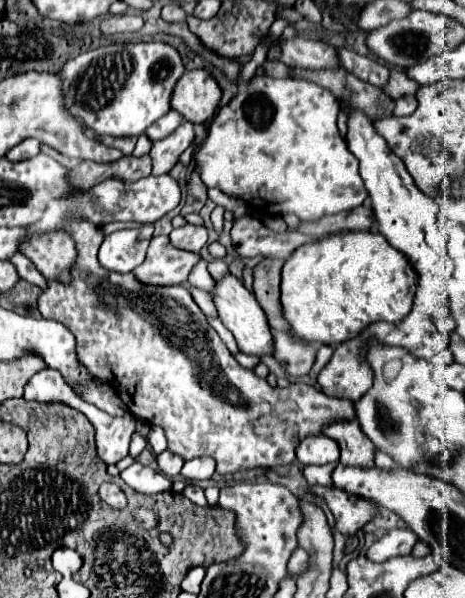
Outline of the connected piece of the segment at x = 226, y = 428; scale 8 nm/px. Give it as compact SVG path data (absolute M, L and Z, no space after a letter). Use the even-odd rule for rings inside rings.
M75 221L75 225L71 225L71 229L67 229L67 233L71 233L75 237L75 243L77 243L77 249L79 249L79 259L75 263L75 269L73 269L73 281L71 285L63 285L63 283L55 283L55 281L49 281L49 287L39 295L39 311L43 317L47 319L57 319L61 323L65 323L75 339L77 339L77 355L79 355L79 361L93 373L93 377L97 377L99 381L107 381L109 385L115 387L115 391L119 393L119 397L123 399L123 403L127 405L129 413L147 421L147 423L153 423L153 425L161 425L165 429L165 437L167 437L167 443L169 443L169 451L183 457L183 459L195 459L195 457L213 457L217 461L217 473L219 475L227 475L227 473L237 473L237 471L249 471L249 469L257 469L257 467L267 467L267 469L277 469L277 467L283 467L283 465L289 465L297 459L295 451L299 447L299 443L309 437L309 435L321 435L323 429L335 421L355 421L357 415L355 415L355 407L353 407L353 401L349 399L339 399L339 397L331 397L331 395L325 395L323 391L307 385L307 383L291 383L289 387L271 387L267 383L267 379L263 377L257 377L255 371L251 369L245 369L241 367L233 355L229 353L229 349L225 347L225 343L219 339L217 331L213 327L209 327L203 311L197 307L197 303L193 301L189 289L185 285L173 285L173 287L147 287L139 281L135 281L133 275L119 275L119 273L113 273L113 271L107 271L99 265L97 261L97 249L103 241L103 233L101 229L97 229L95 225L87 225L87 221Z

